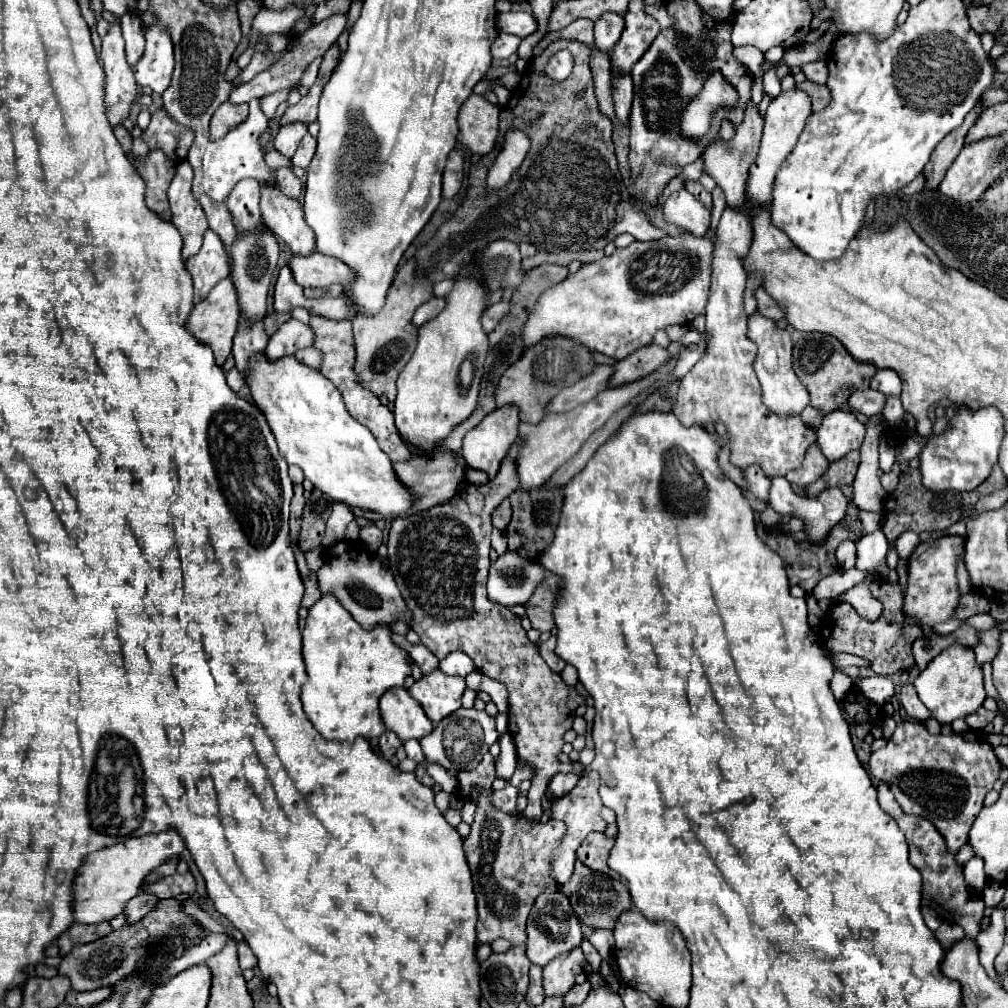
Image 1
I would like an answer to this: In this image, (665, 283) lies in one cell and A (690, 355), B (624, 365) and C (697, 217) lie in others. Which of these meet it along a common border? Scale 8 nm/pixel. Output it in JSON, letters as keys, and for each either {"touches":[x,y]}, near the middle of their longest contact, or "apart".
{"A":"apart","B":{"touches":[634,351]},"C":{"touches":[693,233]}}

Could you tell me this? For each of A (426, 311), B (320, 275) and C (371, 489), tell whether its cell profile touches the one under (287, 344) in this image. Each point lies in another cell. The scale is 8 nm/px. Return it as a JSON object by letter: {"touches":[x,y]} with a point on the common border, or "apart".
{"A":"apart","B":"apart","C":{"touches":[278,360]}}

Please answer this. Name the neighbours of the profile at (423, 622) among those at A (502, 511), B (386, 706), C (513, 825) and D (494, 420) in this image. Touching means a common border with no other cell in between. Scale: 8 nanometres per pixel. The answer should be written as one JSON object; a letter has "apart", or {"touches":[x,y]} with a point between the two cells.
{"A":{"touches":[494,510]},"B":"apart","C":{"touches":[528,818]},"D":{"touches":[504,458]}}

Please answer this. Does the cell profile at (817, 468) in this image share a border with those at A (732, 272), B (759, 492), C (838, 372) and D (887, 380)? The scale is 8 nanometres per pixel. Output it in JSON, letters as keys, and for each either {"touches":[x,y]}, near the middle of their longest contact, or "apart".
{"A":{"touches":[804,455]},"B":"apart","C":"apart","D":"apart"}

